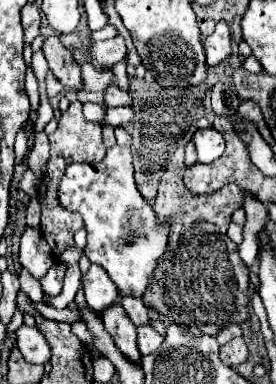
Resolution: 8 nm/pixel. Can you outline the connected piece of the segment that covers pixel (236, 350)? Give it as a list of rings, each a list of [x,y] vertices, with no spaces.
[[[236,337],[228,345],[220,347],[220,359],[228,367],[236,367],[236,365],[244,363],[246,357],[248,357],[248,349],[246,349],[246,343],[242,337]]]

